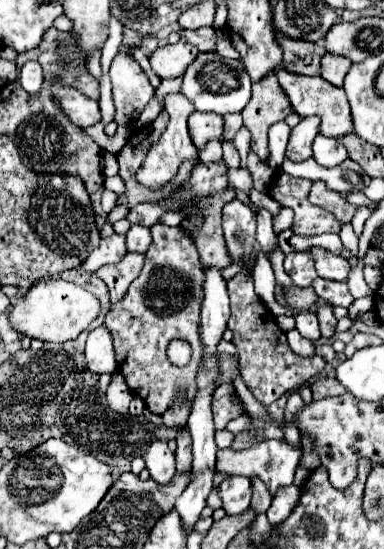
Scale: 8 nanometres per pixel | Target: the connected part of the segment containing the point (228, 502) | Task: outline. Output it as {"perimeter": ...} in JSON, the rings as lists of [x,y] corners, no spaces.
{"perimeter":[[[229,476],[219,486],[219,492],[221,492],[221,498],[223,498],[223,508],[231,516],[245,512],[251,504],[251,480],[249,478]]]}

